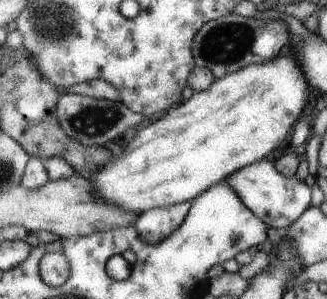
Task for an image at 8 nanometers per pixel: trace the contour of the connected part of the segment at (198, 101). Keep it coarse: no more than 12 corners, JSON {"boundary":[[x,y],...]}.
{"boundary":[[306,75],[216,78],[88,180],[134,213],[190,202],[284,141]]}

